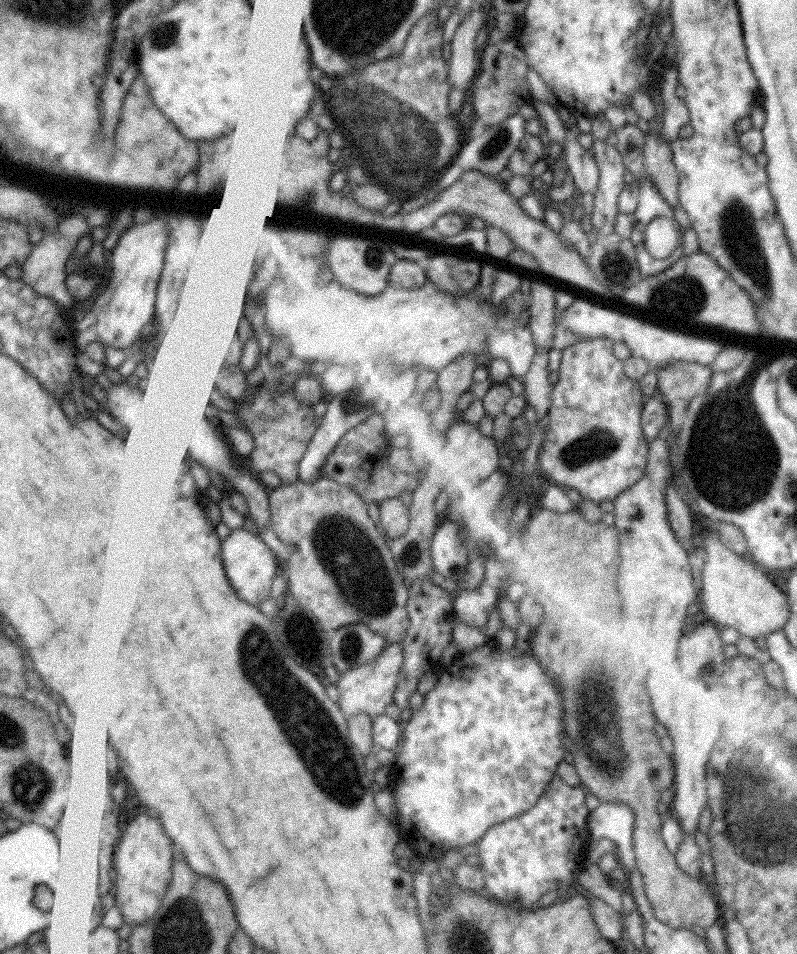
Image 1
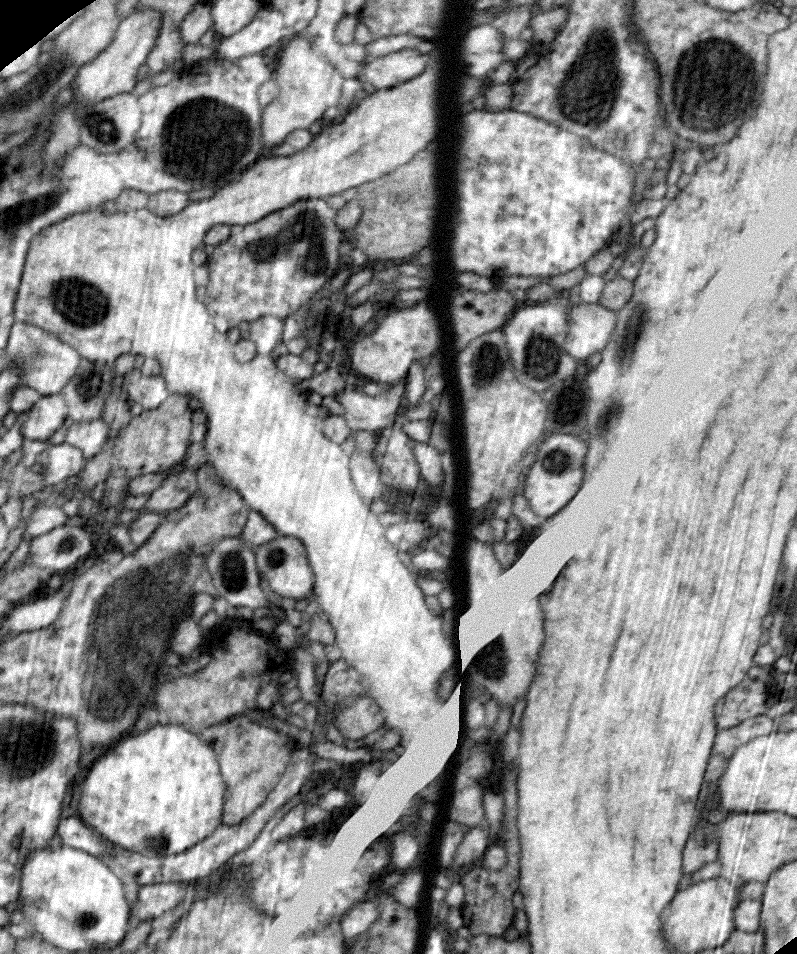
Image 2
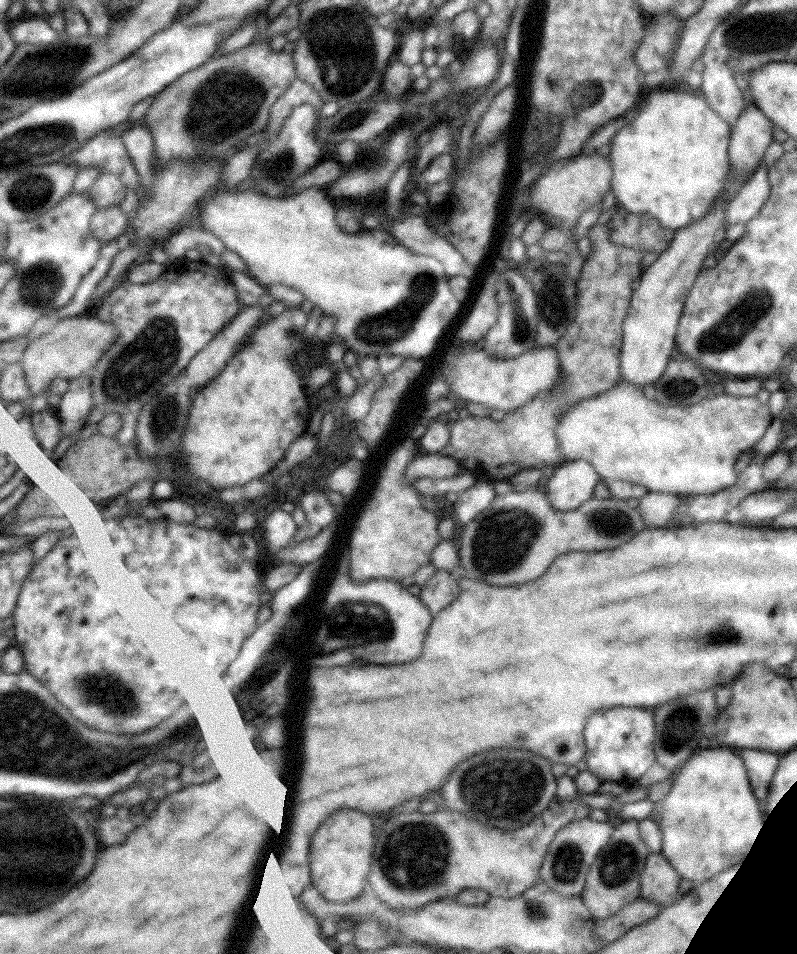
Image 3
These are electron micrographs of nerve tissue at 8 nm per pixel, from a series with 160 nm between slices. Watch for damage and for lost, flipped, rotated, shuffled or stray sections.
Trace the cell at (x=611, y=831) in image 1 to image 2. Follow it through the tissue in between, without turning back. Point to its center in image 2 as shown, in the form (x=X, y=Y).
(x=477, y=53)

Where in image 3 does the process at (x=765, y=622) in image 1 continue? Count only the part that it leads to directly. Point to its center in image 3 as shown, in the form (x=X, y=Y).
(x=71, y=348)

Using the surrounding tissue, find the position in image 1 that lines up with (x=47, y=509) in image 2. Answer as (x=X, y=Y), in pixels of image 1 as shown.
(x=534, y=148)

